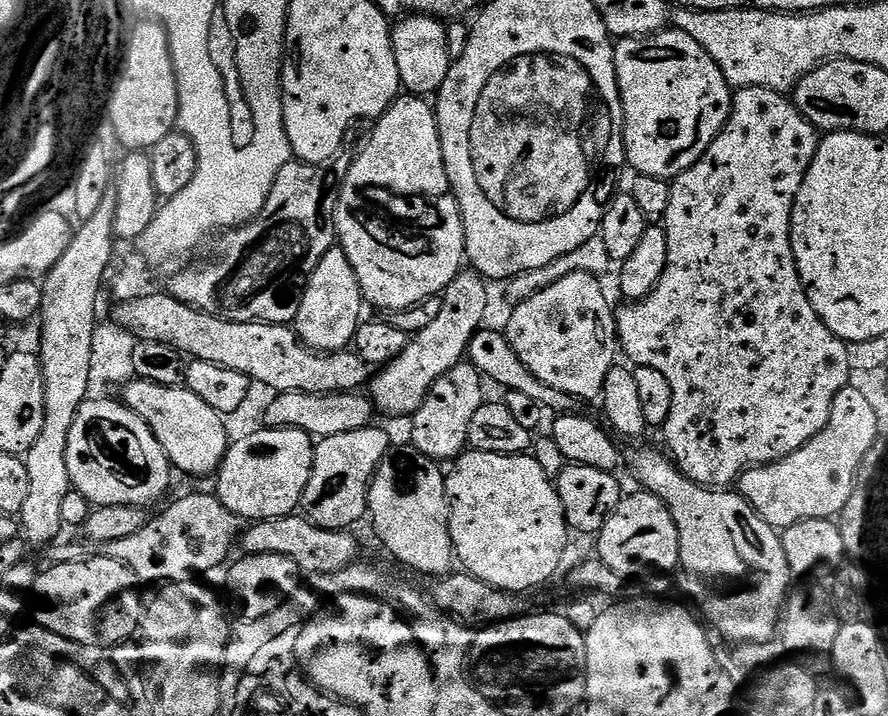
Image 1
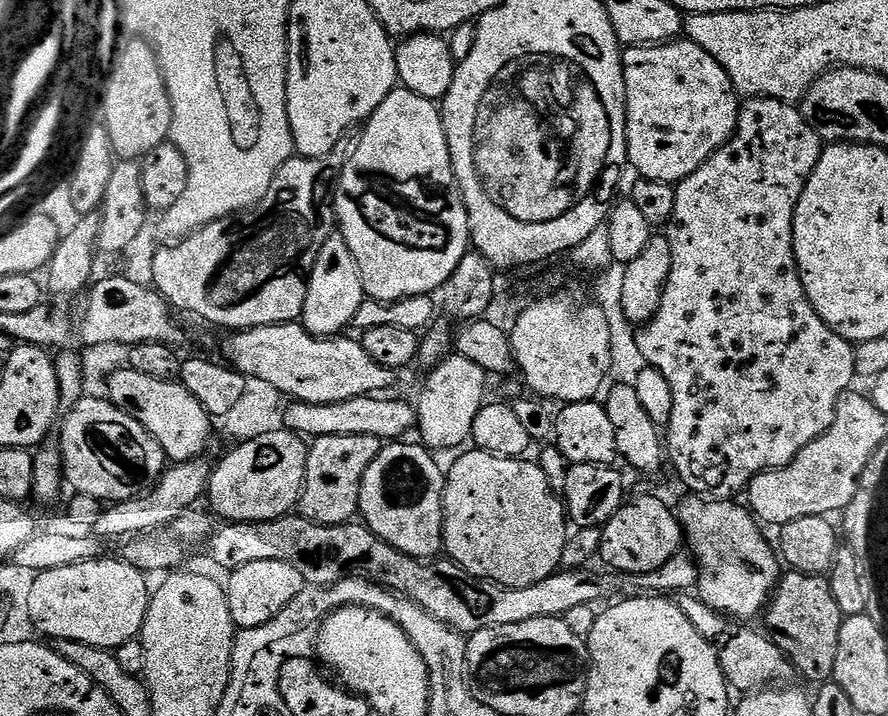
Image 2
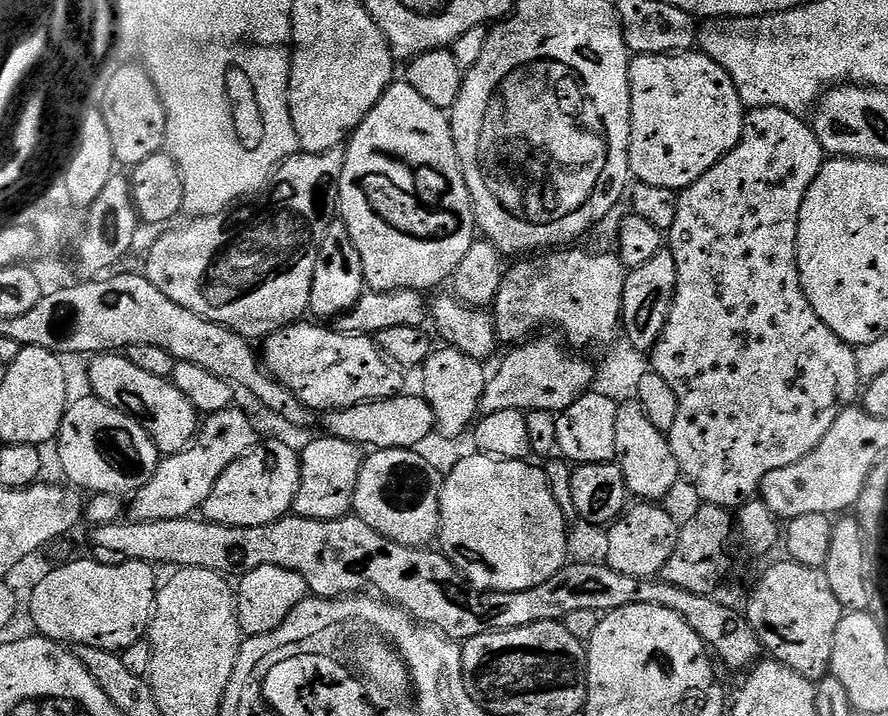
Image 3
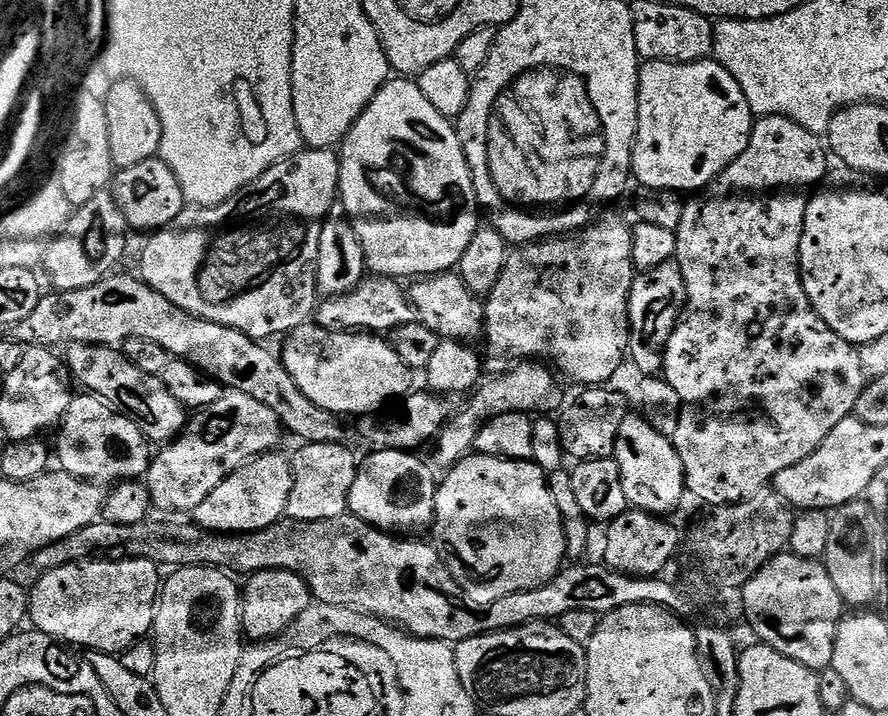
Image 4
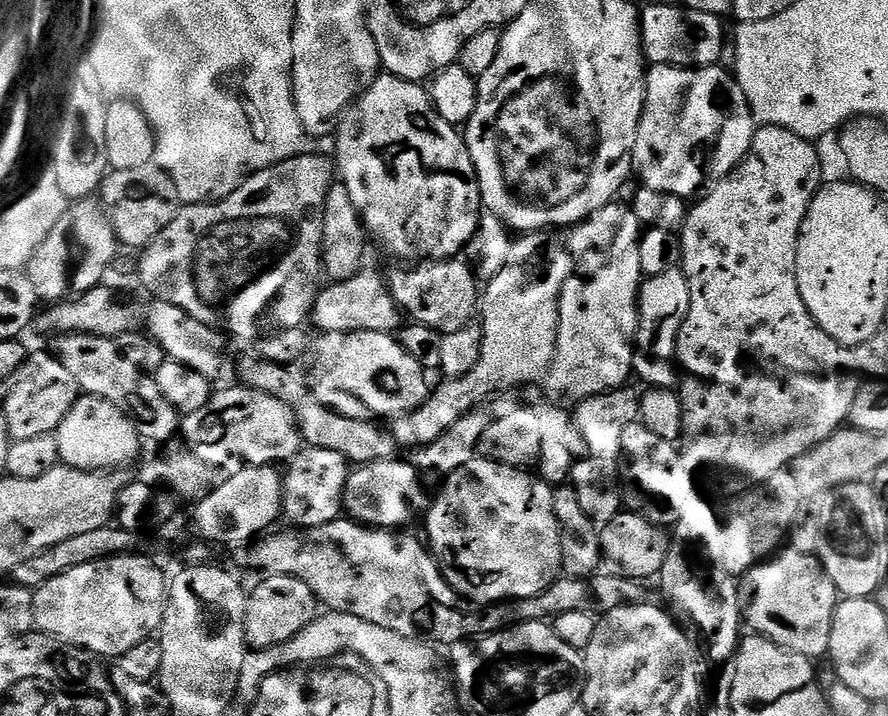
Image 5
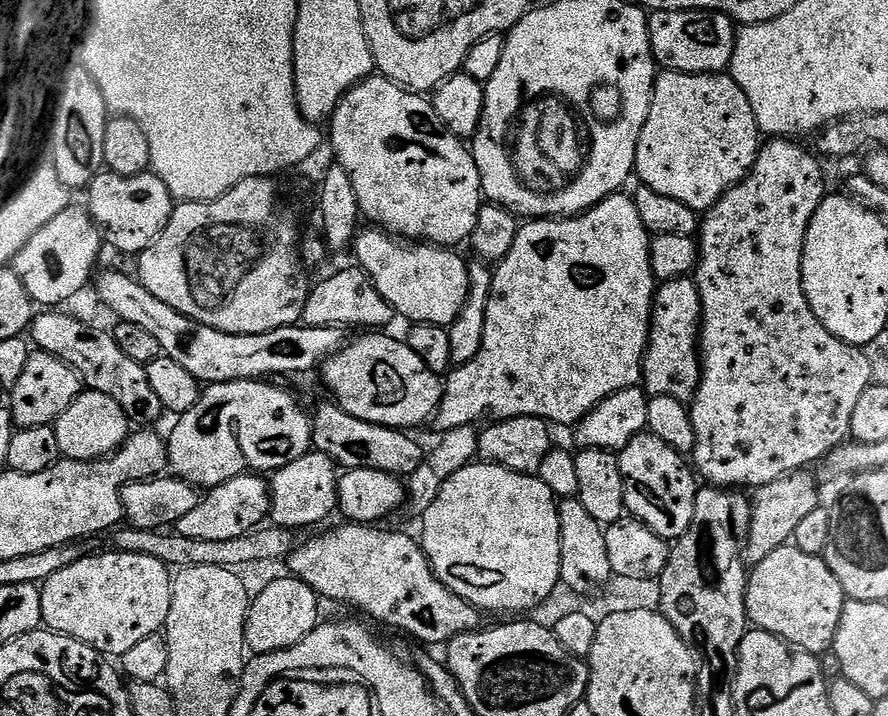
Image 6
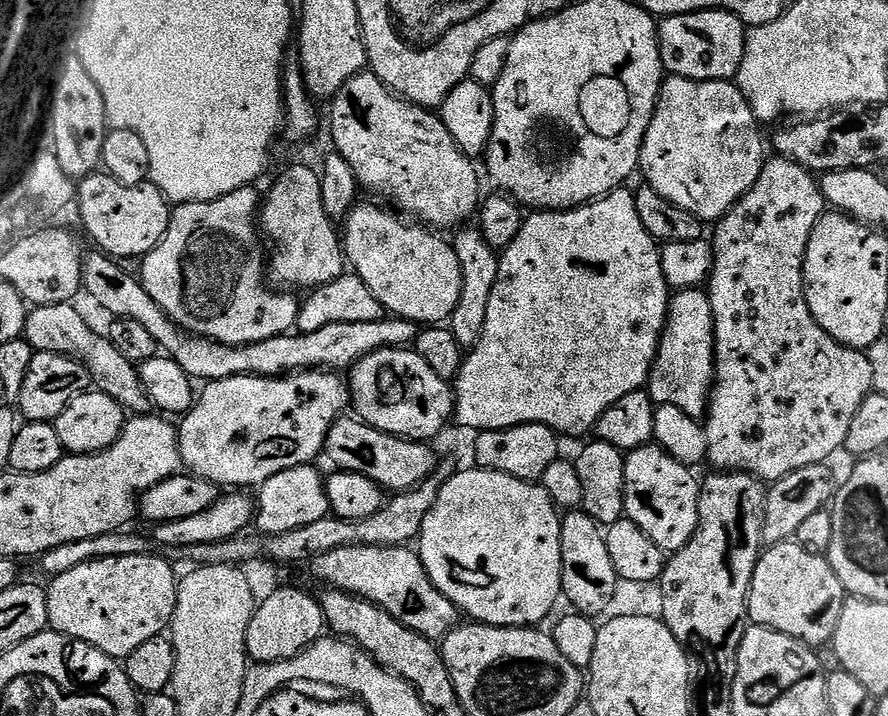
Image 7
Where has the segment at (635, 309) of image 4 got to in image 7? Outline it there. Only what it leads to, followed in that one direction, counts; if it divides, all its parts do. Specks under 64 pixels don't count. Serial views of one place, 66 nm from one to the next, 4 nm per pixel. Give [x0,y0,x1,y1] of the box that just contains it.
[646,287,716,421]

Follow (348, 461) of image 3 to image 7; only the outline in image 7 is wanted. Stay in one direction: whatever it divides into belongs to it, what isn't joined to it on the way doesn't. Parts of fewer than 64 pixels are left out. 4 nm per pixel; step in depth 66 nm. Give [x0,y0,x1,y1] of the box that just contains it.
[254,464,330,536]

